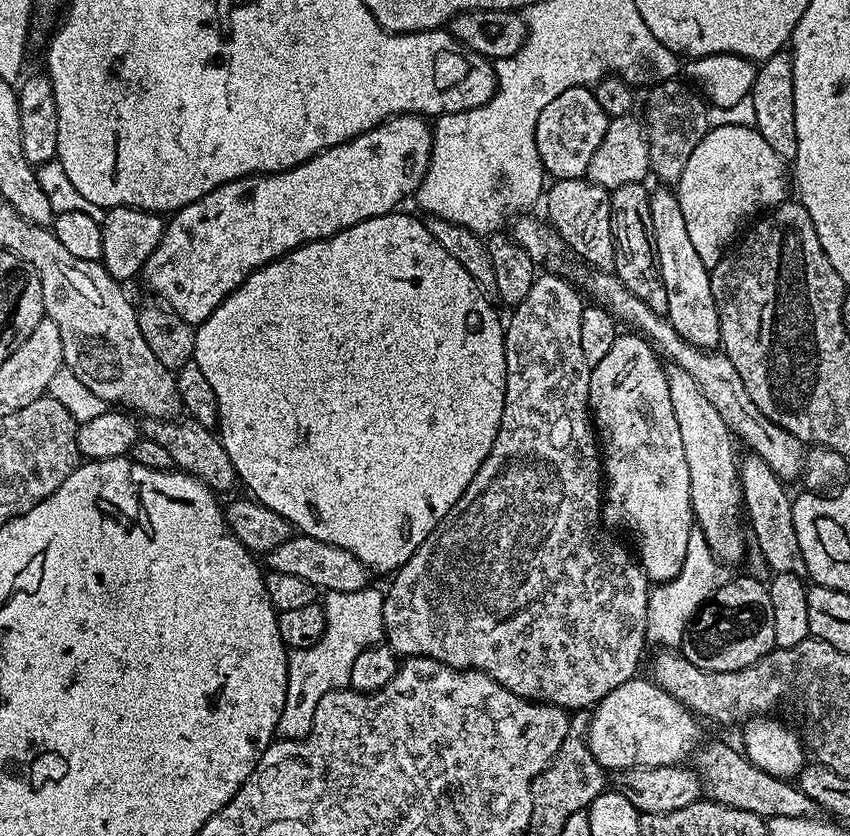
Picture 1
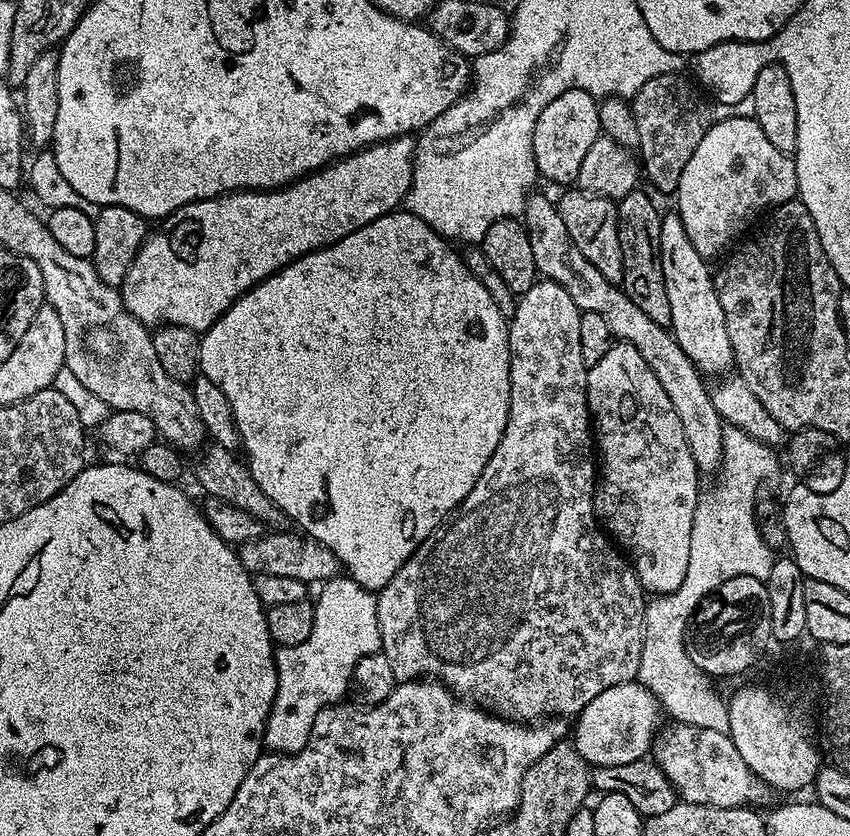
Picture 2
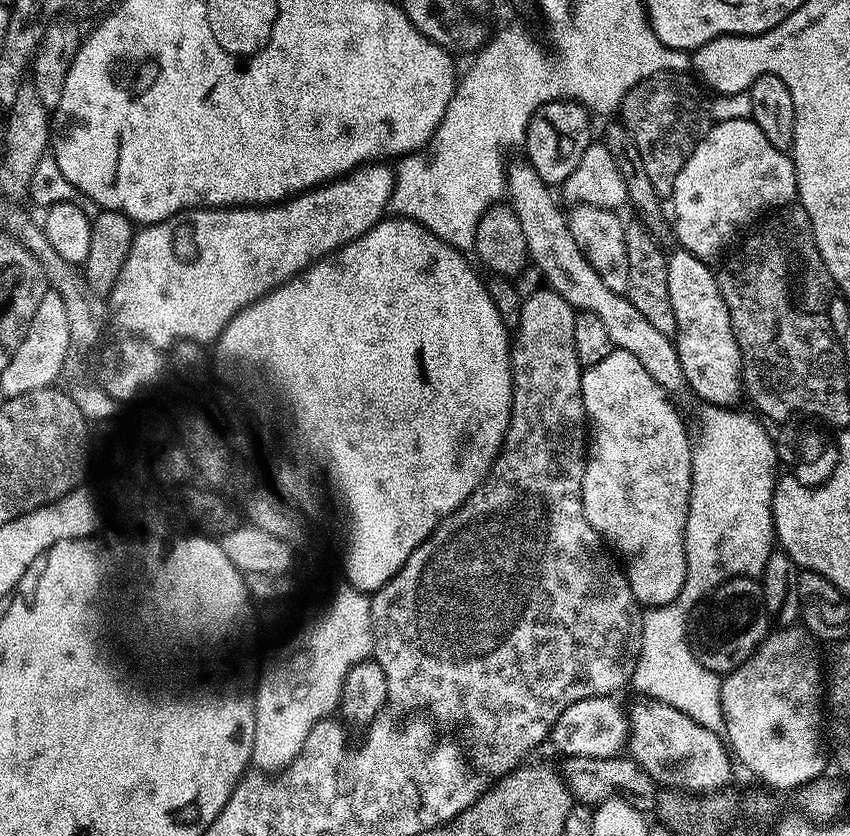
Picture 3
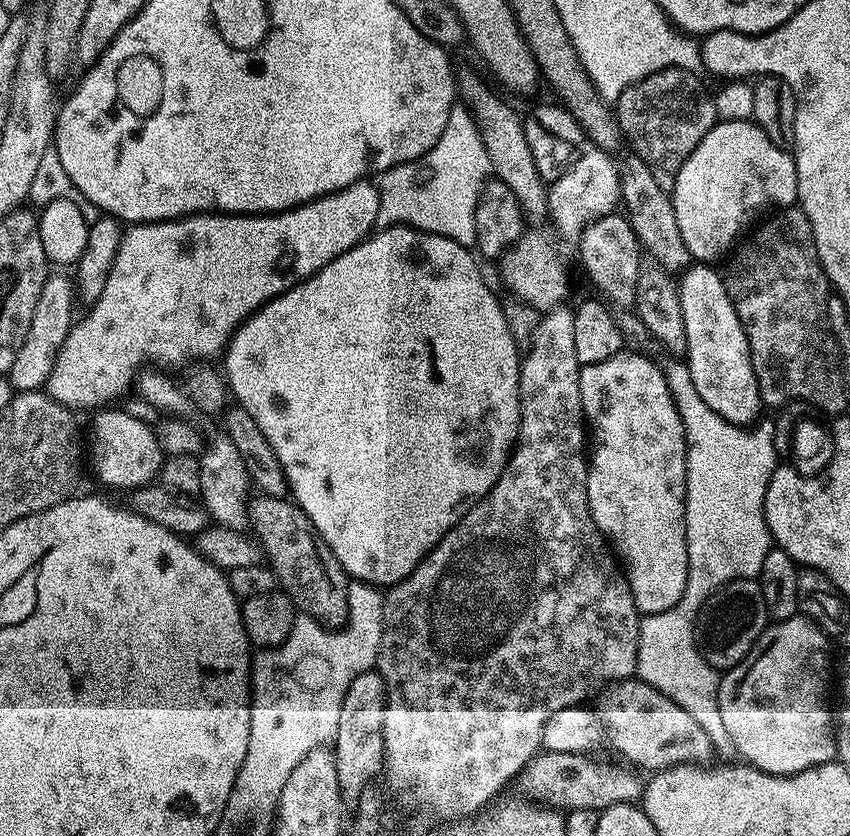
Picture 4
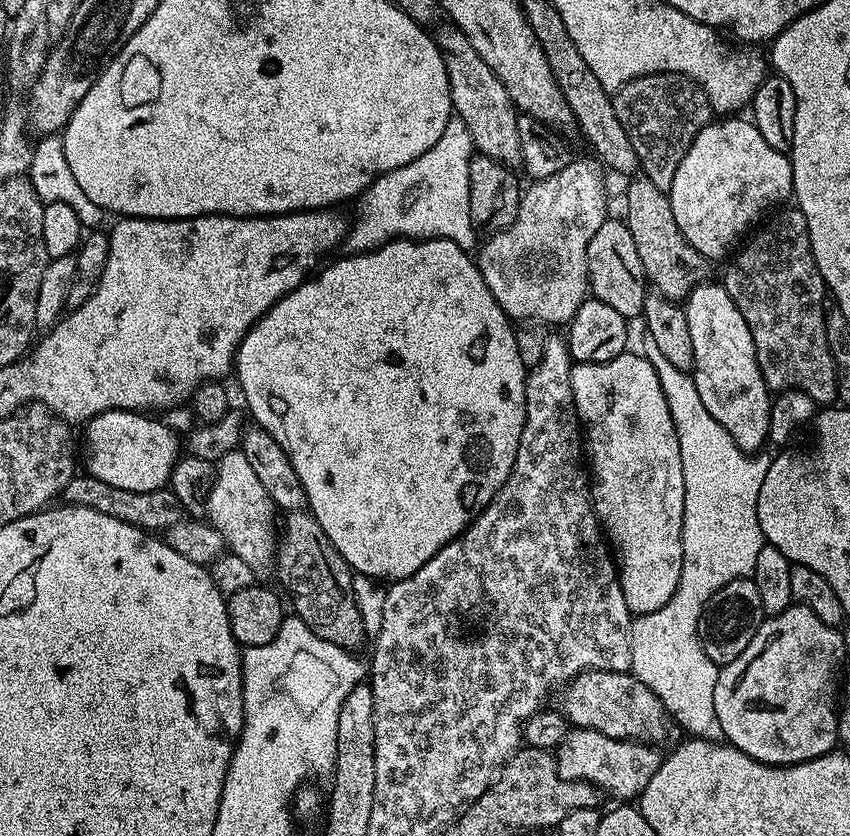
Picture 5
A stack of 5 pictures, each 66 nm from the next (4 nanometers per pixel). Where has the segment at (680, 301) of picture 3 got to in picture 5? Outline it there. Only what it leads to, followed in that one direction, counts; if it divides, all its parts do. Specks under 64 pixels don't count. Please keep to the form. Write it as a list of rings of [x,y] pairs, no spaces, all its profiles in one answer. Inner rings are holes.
[[[712,283],[698,285],[683,305],[686,322],[690,322],[690,339],[694,341],[692,377],[702,397],[702,406],[714,414],[743,452],[756,454],[768,444],[774,396],[762,378],[754,338],[750,326],[746,326],[746,318],[742,318],[742,310],[734,306],[734,298],[730,298],[723,283]]]

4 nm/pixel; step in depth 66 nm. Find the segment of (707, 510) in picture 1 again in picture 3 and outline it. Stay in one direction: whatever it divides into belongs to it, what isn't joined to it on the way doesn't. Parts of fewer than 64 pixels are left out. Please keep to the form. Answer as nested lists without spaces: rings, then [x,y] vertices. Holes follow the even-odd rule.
[[[521,162],[507,165],[506,192],[513,210],[518,214],[518,222],[522,225],[531,263],[534,268],[536,264],[537,270],[544,275],[548,283],[545,285],[566,298],[566,302],[570,302],[577,313],[598,314],[610,333],[613,349],[621,348],[634,354],[634,358],[646,366],[646,374],[650,374],[650,378],[654,378],[654,382],[658,382],[664,392],[677,394],[685,391],[684,371],[673,337],[661,334],[642,314],[642,310],[636,309],[634,302],[628,300],[627,295],[610,290],[610,286],[598,278],[598,270],[594,270],[594,266],[586,262],[582,250],[578,250],[578,242],[574,242],[574,234],[570,234],[568,229],[568,216],[552,197],[553,189],[542,182],[542,178],[538,178],[531,164]]]

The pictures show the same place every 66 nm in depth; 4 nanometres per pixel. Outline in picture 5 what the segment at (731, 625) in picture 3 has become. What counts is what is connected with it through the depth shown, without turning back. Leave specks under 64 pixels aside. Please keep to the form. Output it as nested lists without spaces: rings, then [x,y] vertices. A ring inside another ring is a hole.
[[[741,578],[722,586],[706,602],[702,614],[698,618],[696,639],[702,642],[702,650],[706,650],[706,658],[710,658],[717,666],[734,662],[746,646],[750,646],[750,638],[758,634],[758,626],[765,620],[762,597],[758,595],[758,586],[754,586],[751,578]]]

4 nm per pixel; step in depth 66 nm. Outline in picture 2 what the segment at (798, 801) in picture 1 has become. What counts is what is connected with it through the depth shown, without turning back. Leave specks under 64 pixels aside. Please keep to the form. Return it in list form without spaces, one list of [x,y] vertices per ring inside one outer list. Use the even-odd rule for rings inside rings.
[[[668,722],[663,725],[657,731],[653,741],[652,741],[652,751],[650,753],[651,759],[655,764],[660,767],[662,774],[666,774],[666,778],[670,783],[672,783],[672,789],[676,791],[677,797],[683,803],[686,804],[705,804],[706,807],[716,807],[716,808],[746,808],[751,806],[753,809],[760,810],[763,804],[771,805],[773,803],[772,796],[774,796],[774,790],[769,784],[765,782],[762,778],[753,776],[750,769],[746,766],[746,762],[742,758],[742,754],[738,754],[738,746],[734,746],[731,736],[727,732],[719,732],[718,730],[710,730],[709,728],[699,728],[693,724],[681,724],[679,722]]]

